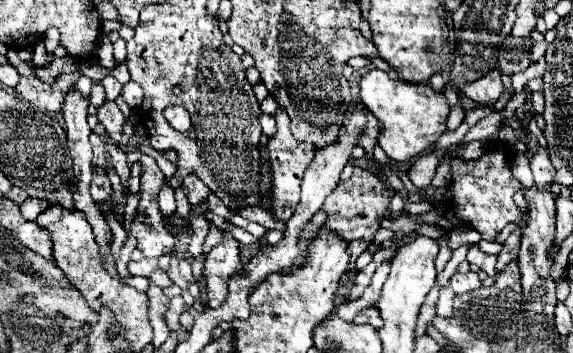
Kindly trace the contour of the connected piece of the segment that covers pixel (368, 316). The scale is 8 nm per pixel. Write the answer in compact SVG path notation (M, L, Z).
M367 307L367 309L363 309L361 313L357 313L357 315L355 315L355 323L369 323L369 325L373 325L375 329L383 327L383 319L381 319L377 307Z

